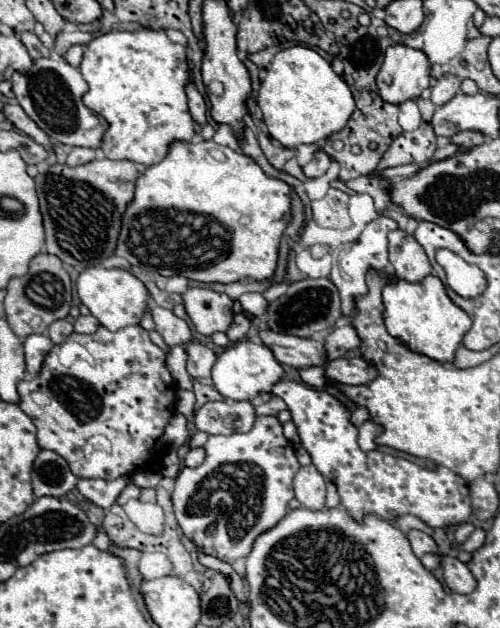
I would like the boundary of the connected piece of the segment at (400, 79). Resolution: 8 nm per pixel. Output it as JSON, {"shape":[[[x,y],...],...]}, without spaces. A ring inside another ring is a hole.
{"shape":[[[391,45],[377,73],[381,99],[395,105],[409,99],[419,99],[423,89],[429,87],[429,71],[431,63],[423,51],[407,45]]]}

